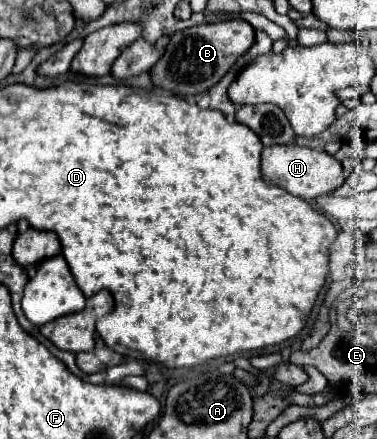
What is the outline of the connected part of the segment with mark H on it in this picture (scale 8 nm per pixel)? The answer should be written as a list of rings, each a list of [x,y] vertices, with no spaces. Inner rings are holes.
[[[271,145],[265,147],[261,153],[261,169],[263,169],[263,177],[273,183],[279,185],[283,189],[287,189],[289,193],[301,197],[301,199],[317,199],[325,193],[331,193],[333,189],[337,189],[339,185],[345,183],[345,173],[341,163],[331,157],[325,151],[317,151],[317,149],[309,149],[309,147],[297,147],[297,145]]]

